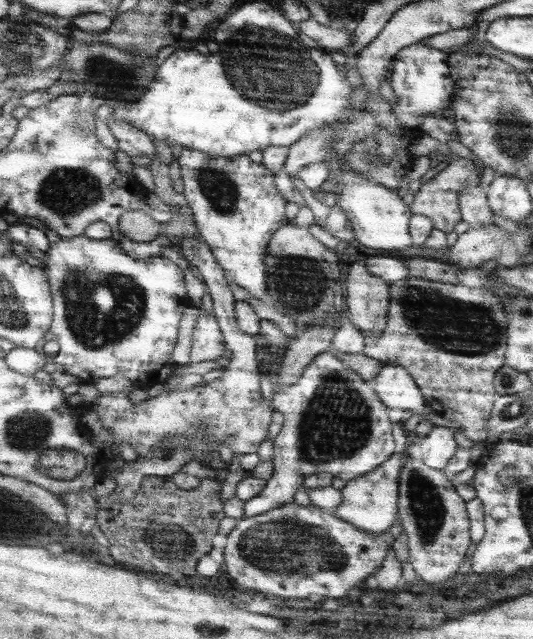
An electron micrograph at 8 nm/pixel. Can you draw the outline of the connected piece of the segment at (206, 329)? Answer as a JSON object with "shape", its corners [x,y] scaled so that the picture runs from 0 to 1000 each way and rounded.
{"shape":[[[375,484],[358,524],[355,568],[407,570],[407,562],[420,548],[415,518],[402,495]]]}

